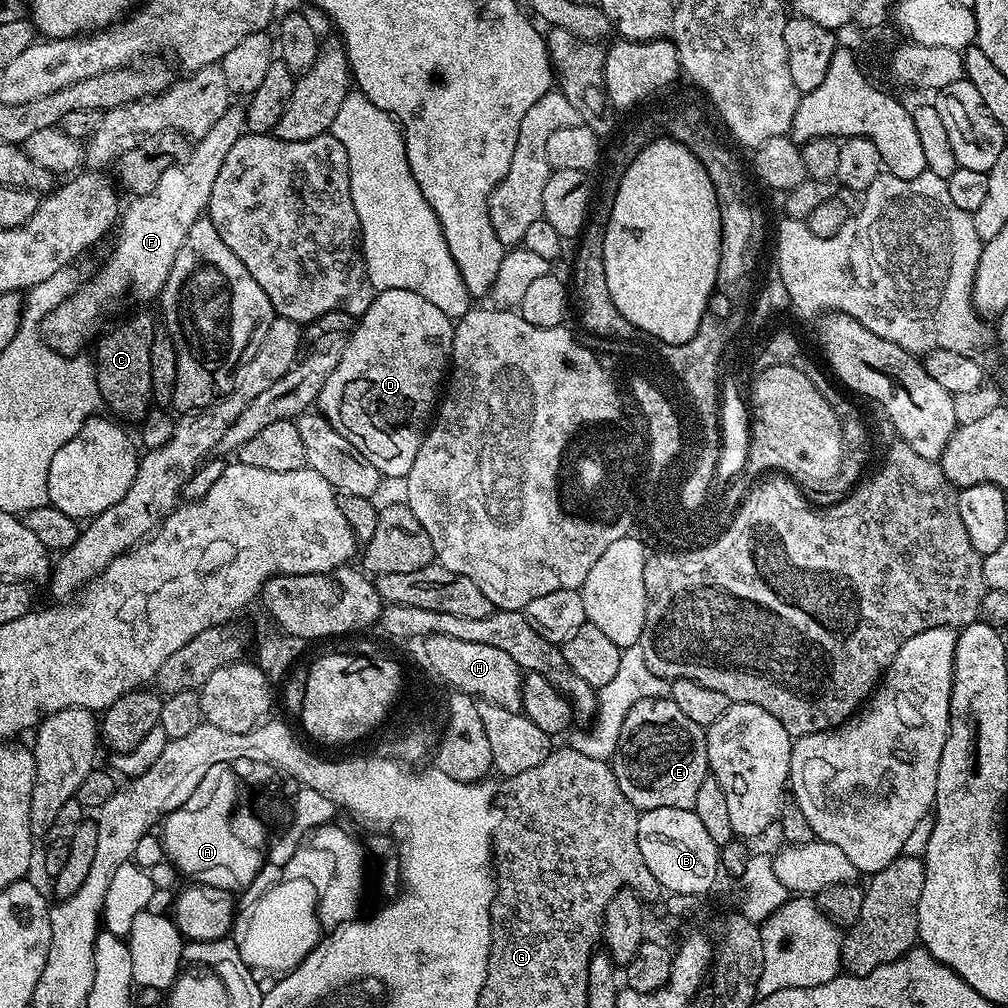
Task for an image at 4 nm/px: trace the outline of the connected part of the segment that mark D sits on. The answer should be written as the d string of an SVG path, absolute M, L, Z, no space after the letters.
M414 290L376 292L372 298L372 305L364 311L363 316L359 317L356 327L347 337L342 358L338 362L338 366L334 366L334 374L330 374L330 378L326 378L326 384L322 386L318 399L320 415L327 418L330 426L334 426L334 430L338 430L338 434L342 434L342 438L346 438L346 442L350 442L350 446L354 446L354 450L358 450L358 454L362 454L362 458L366 458L366 462L370 462L370 466L378 469L381 477L407 477L410 466L414 466L414 458L418 458L418 450L422 446L424 434L428 431L430 421L438 407L438 397L441 395L442 385L445 383L446 373L450 368L453 327L454 322L449 316L442 314L442 310L438 310L438 306L434 306L434 302L426 302L426 298L422 298L422 294L414 294Z

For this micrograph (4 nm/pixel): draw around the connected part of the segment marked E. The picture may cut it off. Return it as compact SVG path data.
M642 698L630 706L630 712L622 722L616 753L610 761L612 773L618 778L622 794L626 794L640 812L658 810L662 806L692 809L702 782L710 775L707 741L705 725L686 718L671 698Z

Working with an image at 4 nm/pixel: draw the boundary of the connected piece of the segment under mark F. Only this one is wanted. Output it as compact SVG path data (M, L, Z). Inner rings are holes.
M229 106L208 133L195 141L187 160L170 166L150 194L135 197L133 204L123 209L115 233L116 249L109 254L108 261L100 272L93 274L92 280L85 279L74 295L67 296L43 322L44 341L55 352L67 357L83 353L84 347L88 343L89 347L101 335L103 312L127 292L136 300L155 301L159 297L166 278L170 278L170 266L174 266L174 258L178 258L178 250L182 250L182 242L190 234L190 226L205 215L222 161L230 154L230 146L245 132L244 108Z

